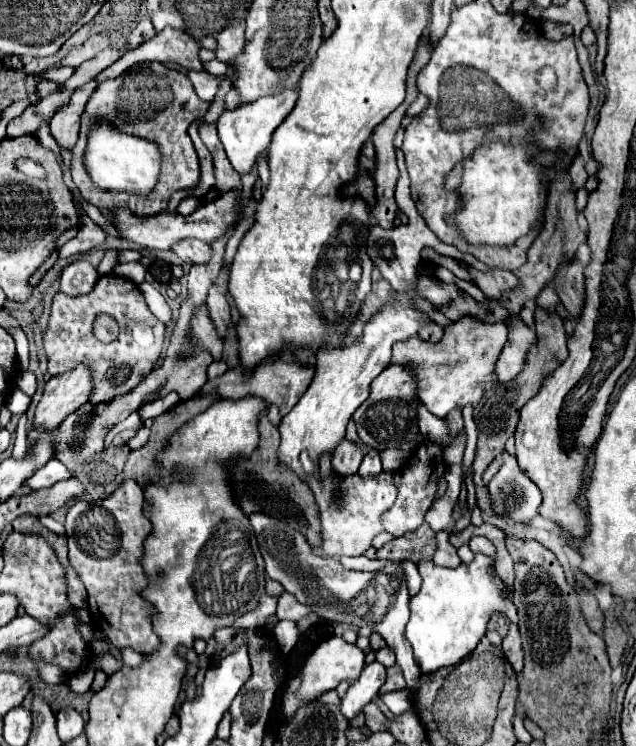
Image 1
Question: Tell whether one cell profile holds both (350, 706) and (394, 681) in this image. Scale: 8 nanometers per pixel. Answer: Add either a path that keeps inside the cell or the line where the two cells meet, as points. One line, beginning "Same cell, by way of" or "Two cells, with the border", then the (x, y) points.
Two cells, with the border (379, 695), (379, 690), (384, 686), (384, 683), (387, 679), (387, 668)

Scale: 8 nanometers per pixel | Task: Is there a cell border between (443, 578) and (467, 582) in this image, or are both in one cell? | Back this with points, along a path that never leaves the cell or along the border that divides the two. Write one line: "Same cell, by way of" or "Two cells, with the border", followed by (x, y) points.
Same cell, by way of (455, 581)

